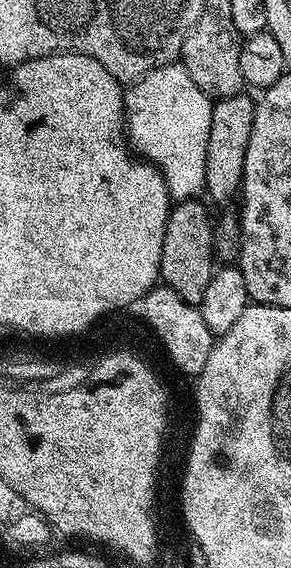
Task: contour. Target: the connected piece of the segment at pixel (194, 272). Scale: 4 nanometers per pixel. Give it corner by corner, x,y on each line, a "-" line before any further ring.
200,198
182,199
174,202
169,209
167,229
163,233
163,253
161,254
160,282
175,289
183,301
199,305
203,292
215,270
215,219
209,216

